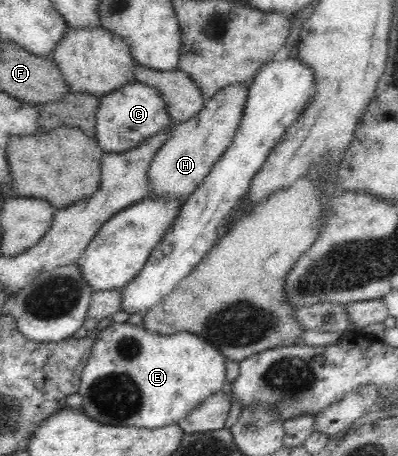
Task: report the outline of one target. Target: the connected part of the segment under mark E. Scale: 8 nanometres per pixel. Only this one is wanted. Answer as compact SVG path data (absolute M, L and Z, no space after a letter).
M126 321L121 324L111 322L98 333L88 354L88 362L80 374L77 392L82 396L80 409L102 424L148 429L177 424L204 399L220 391L225 382L226 359L212 344L190 332L159 336L147 332L140 324L132 326Z

